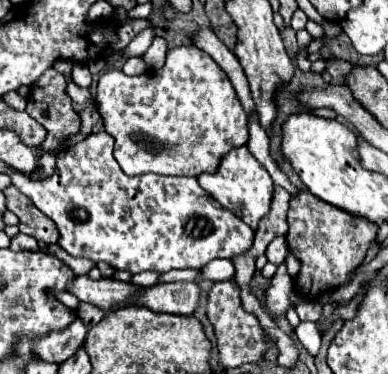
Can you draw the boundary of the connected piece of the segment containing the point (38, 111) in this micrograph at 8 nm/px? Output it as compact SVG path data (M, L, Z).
M50 69L50 73L40 77L38 85L30 89L30 97L36 97L36 101L29 100L37 107L29 111L28 100L25 111L48 131L40 153L60 151L64 141L80 129L80 117L72 107L70 95L66 93L66 79L58 71Z

